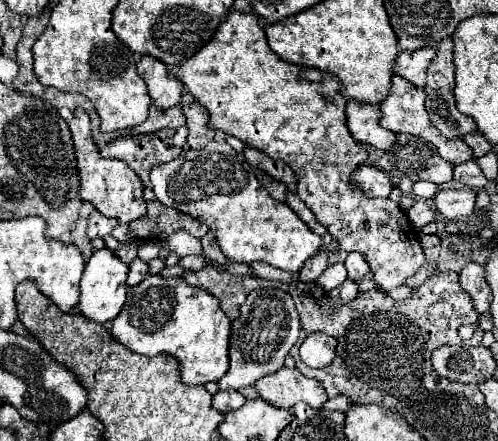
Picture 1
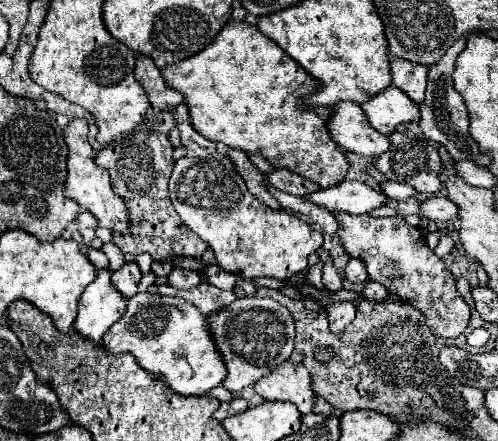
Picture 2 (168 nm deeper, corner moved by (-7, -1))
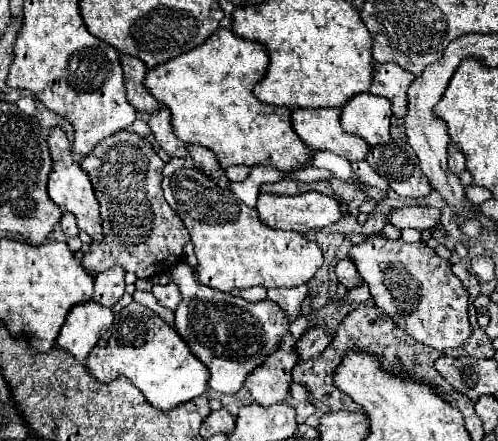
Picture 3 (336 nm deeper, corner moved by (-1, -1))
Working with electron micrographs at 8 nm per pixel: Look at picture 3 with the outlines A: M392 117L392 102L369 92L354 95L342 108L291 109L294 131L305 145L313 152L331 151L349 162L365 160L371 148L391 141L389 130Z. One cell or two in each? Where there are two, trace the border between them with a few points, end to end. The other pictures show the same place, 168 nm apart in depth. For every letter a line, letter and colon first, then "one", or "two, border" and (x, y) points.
A: two, border (341, 108), (339, 123), (348, 132), (359, 136), (370, 148)

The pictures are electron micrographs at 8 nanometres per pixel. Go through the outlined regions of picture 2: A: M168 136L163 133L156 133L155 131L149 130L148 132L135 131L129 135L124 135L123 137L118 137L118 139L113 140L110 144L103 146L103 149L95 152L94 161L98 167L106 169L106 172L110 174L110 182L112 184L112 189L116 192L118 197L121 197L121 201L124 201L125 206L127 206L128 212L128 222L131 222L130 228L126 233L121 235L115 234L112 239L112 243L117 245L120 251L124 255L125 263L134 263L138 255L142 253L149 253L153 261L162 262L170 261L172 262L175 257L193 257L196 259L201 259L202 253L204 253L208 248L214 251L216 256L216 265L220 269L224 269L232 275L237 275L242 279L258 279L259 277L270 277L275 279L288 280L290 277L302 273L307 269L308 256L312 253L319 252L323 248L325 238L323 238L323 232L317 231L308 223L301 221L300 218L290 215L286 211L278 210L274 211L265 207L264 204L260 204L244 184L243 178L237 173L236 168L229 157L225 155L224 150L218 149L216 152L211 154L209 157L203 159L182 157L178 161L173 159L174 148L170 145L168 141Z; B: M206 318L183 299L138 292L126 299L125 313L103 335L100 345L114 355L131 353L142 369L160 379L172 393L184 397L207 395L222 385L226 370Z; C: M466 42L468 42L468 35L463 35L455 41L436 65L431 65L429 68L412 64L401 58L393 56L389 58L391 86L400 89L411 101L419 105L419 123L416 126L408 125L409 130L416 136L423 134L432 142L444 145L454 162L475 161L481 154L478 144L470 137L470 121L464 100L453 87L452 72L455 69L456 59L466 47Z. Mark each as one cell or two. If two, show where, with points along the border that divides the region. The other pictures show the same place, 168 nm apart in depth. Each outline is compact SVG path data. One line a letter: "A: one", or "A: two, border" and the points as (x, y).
A: two, border (175, 161), (168, 179), (168, 195), (171, 204), (179, 218), (209, 247)
B: one
C: two, border (428, 68), (424, 98), (419, 106)

